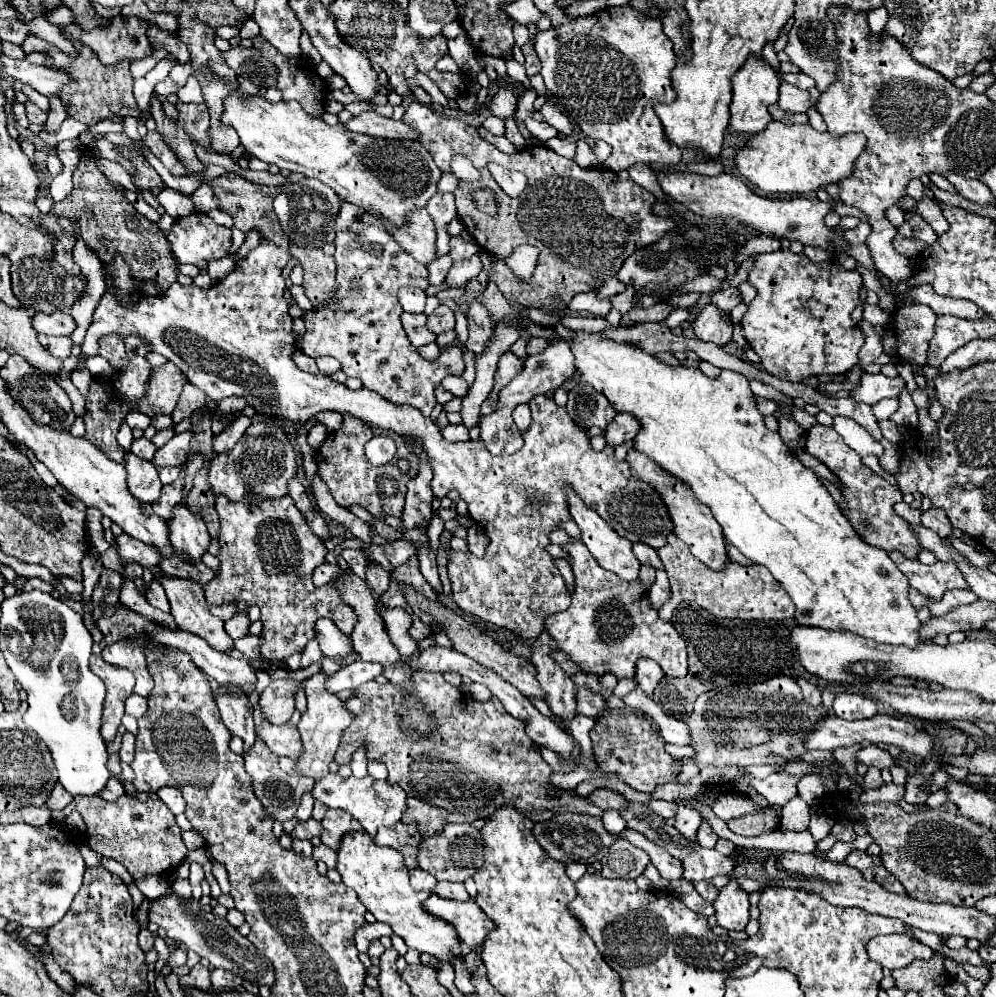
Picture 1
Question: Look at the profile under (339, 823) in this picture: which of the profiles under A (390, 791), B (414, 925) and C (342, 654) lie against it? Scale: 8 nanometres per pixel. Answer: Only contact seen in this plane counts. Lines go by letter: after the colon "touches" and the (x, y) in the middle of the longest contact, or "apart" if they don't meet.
A: touches (349, 814)
B: touches (344, 834)
C: apart

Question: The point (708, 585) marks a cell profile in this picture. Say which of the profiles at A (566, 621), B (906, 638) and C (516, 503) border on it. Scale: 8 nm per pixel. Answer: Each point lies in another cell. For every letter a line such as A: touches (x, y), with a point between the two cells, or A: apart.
A: touches (663, 618)
B: touches (780, 583)
C: touches (666, 541)

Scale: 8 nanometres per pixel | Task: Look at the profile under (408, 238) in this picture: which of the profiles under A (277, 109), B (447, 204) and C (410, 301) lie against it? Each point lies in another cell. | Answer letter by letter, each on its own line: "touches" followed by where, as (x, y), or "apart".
A: touches (406, 218)
B: touches (435, 229)
C: apart

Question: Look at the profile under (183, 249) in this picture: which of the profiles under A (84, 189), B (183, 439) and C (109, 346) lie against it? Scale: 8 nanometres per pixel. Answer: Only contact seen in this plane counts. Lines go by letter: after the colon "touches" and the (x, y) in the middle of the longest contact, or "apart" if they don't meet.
A: touches (171, 249)
B: apart
C: apart

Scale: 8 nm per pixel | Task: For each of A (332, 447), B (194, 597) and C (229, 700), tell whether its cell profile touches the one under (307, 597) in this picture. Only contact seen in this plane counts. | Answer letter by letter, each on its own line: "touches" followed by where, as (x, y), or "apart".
A: apart
B: touches (204, 595)
C: apart

